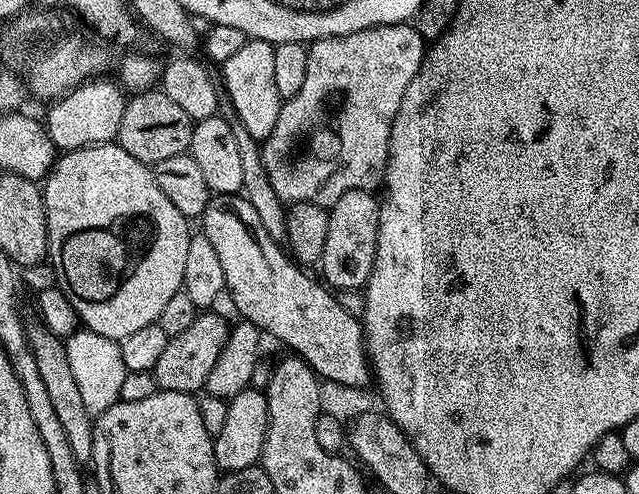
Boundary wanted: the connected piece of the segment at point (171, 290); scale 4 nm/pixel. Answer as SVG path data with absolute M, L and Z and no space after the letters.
M116 143L108 145L88 145L85 149L70 149L62 152L53 162L53 168L49 170L49 176L43 181L43 196L45 199L45 218L47 219L47 231L49 232L48 260L57 273L57 285L67 295L71 307L77 312L77 320L90 333L98 333L100 337L106 337L120 343L127 335L139 331L139 327L147 327L159 319L163 306L171 300L171 295L182 292L183 266L187 260L187 243L191 236L190 218L184 217L159 191L159 183L155 183L155 175L150 166L144 165L135 155L127 155L123 147Z

